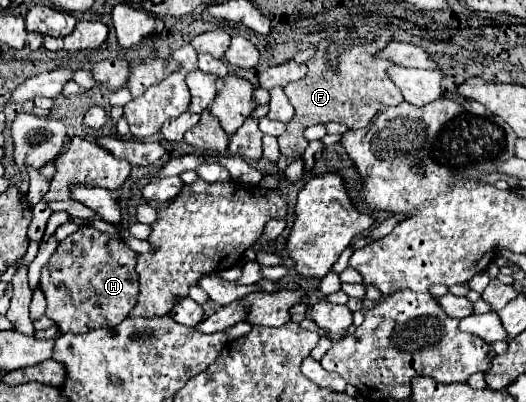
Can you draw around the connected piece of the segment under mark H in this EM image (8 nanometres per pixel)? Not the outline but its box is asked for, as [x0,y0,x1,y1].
[41,227,139,333]

